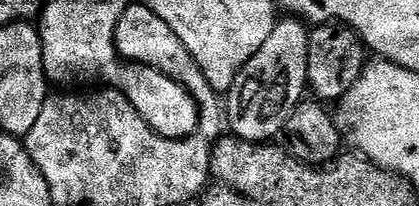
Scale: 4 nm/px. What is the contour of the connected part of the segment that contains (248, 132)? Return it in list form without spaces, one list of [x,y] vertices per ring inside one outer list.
[[[284,18],[276,22],[262,49],[252,52],[250,61],[246,61],[246,65],[232,82],[232,88],[226,92],[226,123],[227,126],[232,126],[229,127],[231,134],[238,139],[251,143],[275,140],[275,135],[287,128],[288,119],[305,98],[310,31],[299,18]]]

